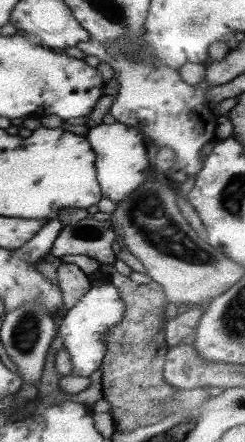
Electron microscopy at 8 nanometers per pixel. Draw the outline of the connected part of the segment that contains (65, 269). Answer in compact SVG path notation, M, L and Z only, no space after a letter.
M62 262L58 267L58 285L67 311L74 308L82 296L90 291L90 284L89 275L75 263Z

